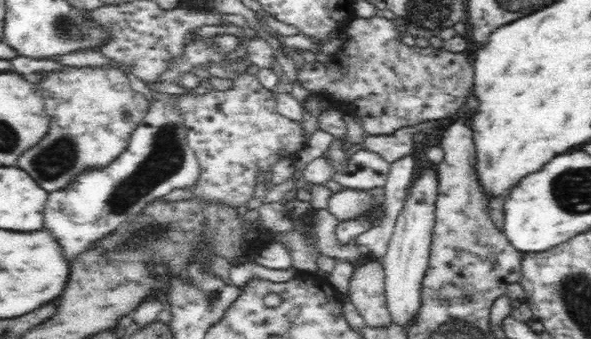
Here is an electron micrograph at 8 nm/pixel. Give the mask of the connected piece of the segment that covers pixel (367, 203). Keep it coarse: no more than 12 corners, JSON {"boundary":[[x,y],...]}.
{"boundary":[[339,190],[326,208],[341,223],[383,217],[384,195]]}

